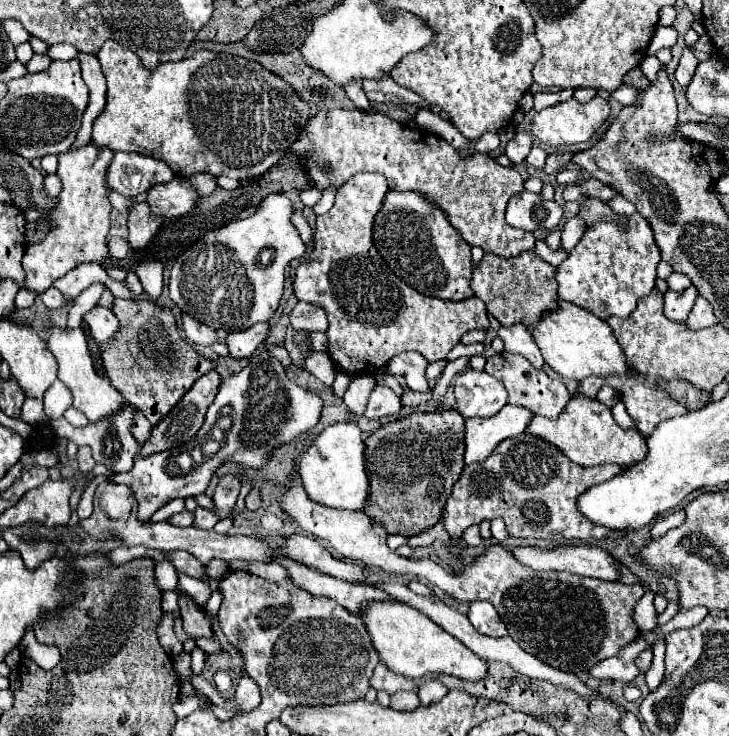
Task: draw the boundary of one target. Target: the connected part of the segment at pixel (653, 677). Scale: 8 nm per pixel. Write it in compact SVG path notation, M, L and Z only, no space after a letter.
M658 639L653 649L653 662L646 673L646 683L650 687L650 691L654 691L664 677L664 655L665 655L665 640Z

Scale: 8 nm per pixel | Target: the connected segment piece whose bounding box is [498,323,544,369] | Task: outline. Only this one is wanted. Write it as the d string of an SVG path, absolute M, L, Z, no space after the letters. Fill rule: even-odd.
M520 323L512 325L512 327L500 327L498 329L498 337L504 341L504 349L510 353L520 353L524 355L534 367L544 369L544 359L542 353L538 349L538 345L534 343L532 335L528 333L528 329Z

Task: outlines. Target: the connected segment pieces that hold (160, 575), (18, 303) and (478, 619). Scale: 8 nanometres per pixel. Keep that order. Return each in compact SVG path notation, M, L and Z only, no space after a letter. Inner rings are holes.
M170 561L156 563L156 585L160 585L160 591L176 591L178 575Z
M22 288L15 298L15 306L17 309L29 308L34 303L37 294L33 291L28 291L25 288Z
M474 601L470 605L470 613L468 613L470 623L484 635L490 637L506 637L506 625L500 621L500 615L496 613L494 605L488 601Z

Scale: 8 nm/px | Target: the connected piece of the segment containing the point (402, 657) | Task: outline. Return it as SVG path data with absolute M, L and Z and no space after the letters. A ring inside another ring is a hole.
M334 581L332 585L320 585L320 589L318 585L296 585L296 587L312 595L326 595L328 599L334 599L338 605L342 605L350 613L358 615L358 609L360 609L360 617L370 633L372 645L380 661L398 675L404 675L408 679L418 679L428 673L448 673L448 675L462 677L466 681L478 681L486 675L486 663L480 657L476 657L468 647L460 645L456 637L442 631L432 619L424 617L420 611L412 609L410 605L404 605L400 601L384 601L390 597L380 589L376 591L374 585L360 587L360 585L336 581L336 593L334 593ZM362 601L368 601L368 603L362 603ZM360 603L362 607L358 607Z

